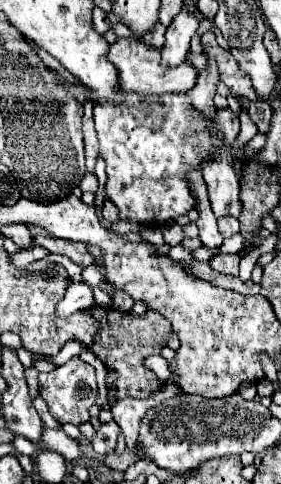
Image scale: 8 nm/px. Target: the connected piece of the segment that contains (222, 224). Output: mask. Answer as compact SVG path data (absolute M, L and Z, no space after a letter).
M220 217L218 219L218 229L224 237L232 237L234 233L240 231L240 221L236 217Z

